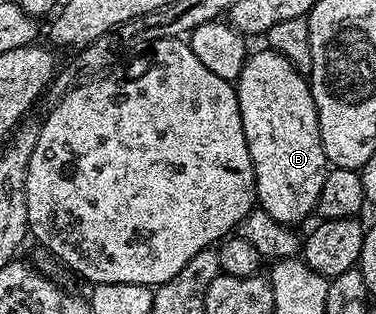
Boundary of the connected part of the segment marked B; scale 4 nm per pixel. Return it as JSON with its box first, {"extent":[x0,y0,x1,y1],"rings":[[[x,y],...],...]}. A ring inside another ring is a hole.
{"extent":[234,47,328,227],"rings":[[[264,47],[261,48],[261,53],[254,52],[245,60],[244,65],[241,67],[241,73],[234,84],[236,86],[236,98],[240,104],[240,114],[242,115],[242,127],[246,135],[246,147],[250,151],[250,159],[252,160],[252,170],[256,176],[256,199],[261,210],[264,210],[272,217],[289,227],[295,226],[295,221],[300,221],[309,212],[310,214],[316,208],[316,199],[322,189],[322,183],[326,179],[328,170],[328,157],[324,153],[322,147],[322,139],[320,138],[320,128],[318,127],[318,111],[316,104],[312,98],[312,86],[309,78],[305,74],[300,73],[288,60],[278,53],[272,52],[271,49]]]}

